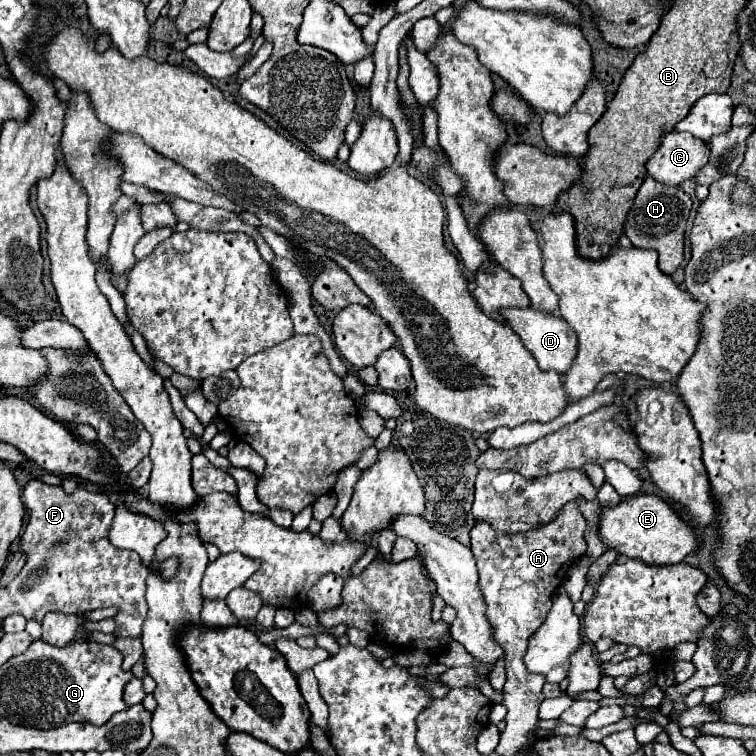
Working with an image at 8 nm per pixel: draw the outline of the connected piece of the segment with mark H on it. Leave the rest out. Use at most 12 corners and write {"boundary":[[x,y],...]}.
{"boundary":[[646,177],[624,223],[660,271],[684,259],[692,199]]}

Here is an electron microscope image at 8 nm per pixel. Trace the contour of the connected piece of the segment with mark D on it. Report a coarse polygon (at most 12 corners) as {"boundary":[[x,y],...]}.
{"boundary":[[500,309],[542,371],[566,375],[574,329],[554,313]]}

